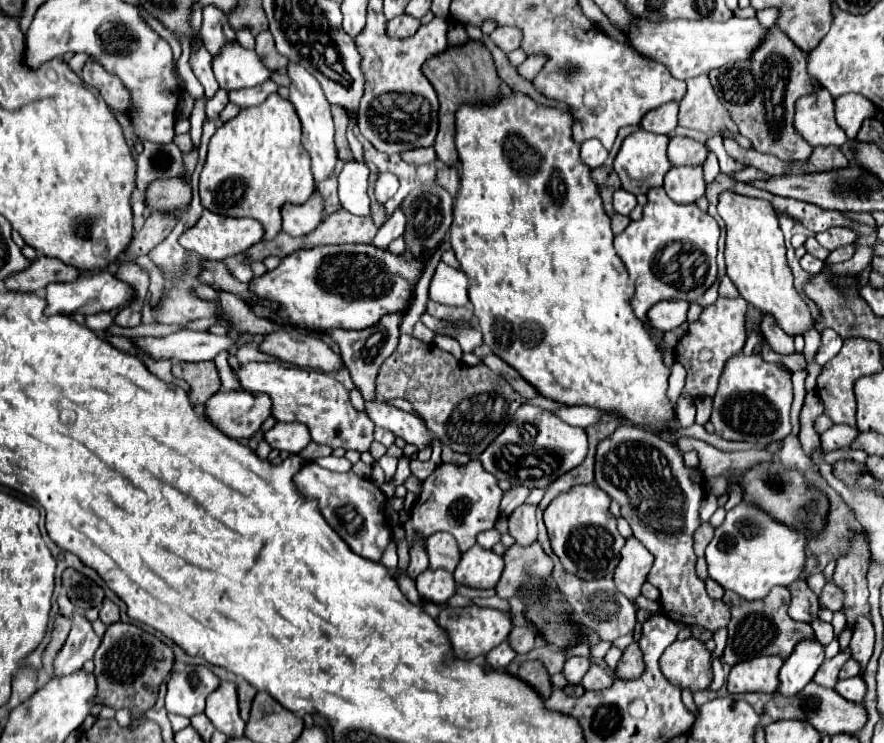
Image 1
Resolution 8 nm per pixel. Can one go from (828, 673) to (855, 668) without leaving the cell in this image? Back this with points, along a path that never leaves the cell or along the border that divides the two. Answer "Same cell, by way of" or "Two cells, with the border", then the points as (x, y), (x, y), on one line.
Two cells, with the border (840, 680), (839, 673), (841, 672), (843, 665), (845, 665), (845, 663), (852, 658)

